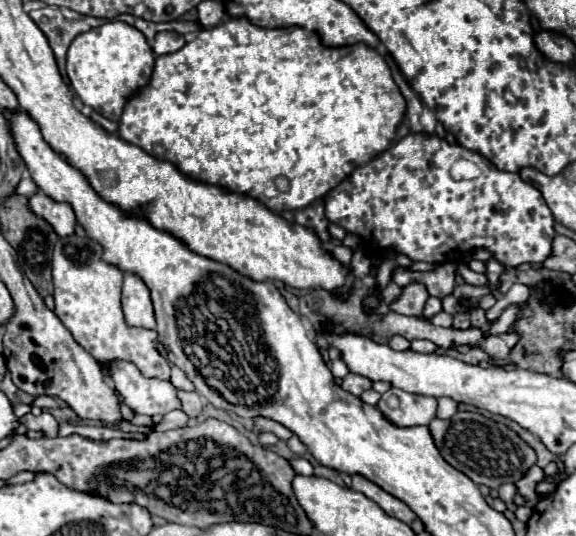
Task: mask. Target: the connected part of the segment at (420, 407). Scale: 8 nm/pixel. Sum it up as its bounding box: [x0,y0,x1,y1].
[377,388,437,426]

